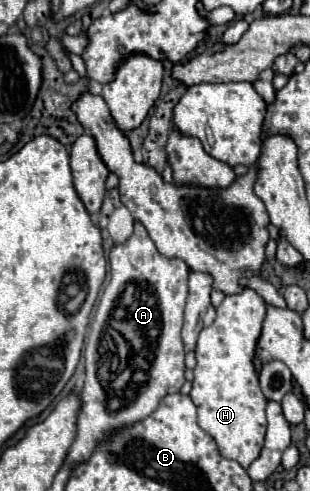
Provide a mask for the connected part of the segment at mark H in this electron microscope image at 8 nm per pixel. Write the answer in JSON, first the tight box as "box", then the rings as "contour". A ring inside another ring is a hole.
{"box":[190,289,266,469],"contour":[[[246,289],[238,295],[228,295],[216,309],[216,321],[210,327],[204,327],[196,345],[196,367],[194,367],[194,381],[190,397],[198,409],[198,425],[216,441],[218,451],[226,459],[238,461],[244,469],[250,467],[250,463],[260,455],[260,449],[264,445],[266,435],[266,397],[262,397],[258,375],[254,369],[254,349],[260,337],[262,329],[262,317],[266,313],[264,299],[252,291]]]}

